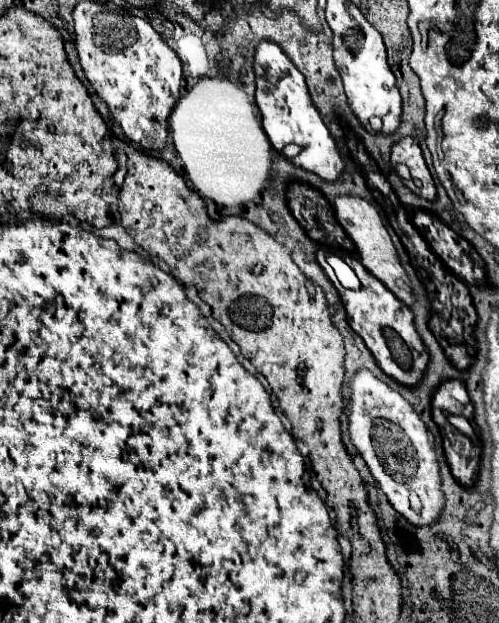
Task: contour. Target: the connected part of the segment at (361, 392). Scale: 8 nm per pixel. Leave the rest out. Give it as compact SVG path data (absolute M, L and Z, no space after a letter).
M367 368L357 370L351 378L349 436L379 488L401 516L415 526L433 524L439 518L445 498L441 492L433 434L427 430L413 406Z

